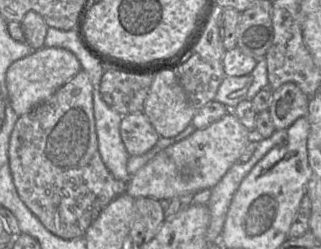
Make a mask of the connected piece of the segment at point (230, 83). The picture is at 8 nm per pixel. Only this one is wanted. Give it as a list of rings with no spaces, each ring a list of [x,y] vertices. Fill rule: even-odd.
[[[256,58],[258,63],[253,71],[244,76],[225,76],[220,84],[214,100],[222,103],[228,109],[234,109],[241,101],[252,100],[264,87],[269,86],[266,58]]]

